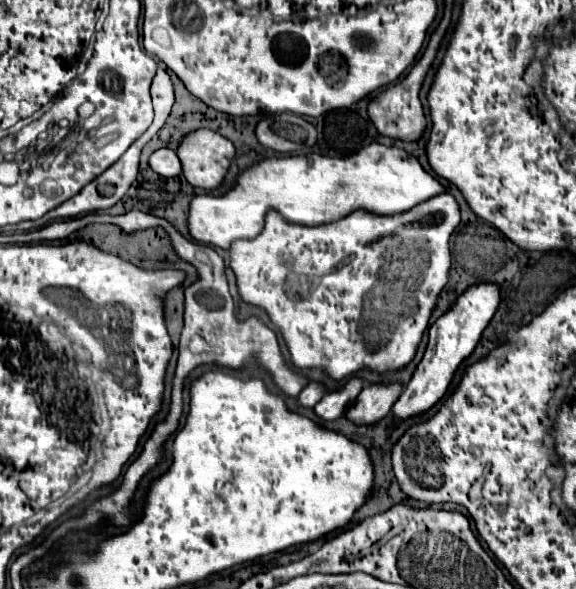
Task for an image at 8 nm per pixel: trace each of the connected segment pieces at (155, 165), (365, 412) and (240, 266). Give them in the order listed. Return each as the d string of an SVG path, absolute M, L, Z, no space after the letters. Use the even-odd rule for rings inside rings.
M159 148L151 154L149 158L149 166L159 174L159 176L165 176L165 178L175 178L183 172L183 164L177 156L175 150L171 148Z
M399 382L369 384L359 392L357 402L349 408L347 416L357 424L373 424L381 420L385 414L389 414L391 406L395 404L401 392L403 386Z
M443 192L431 200L415 206L413 210L403 212L403 214L377 216L377 214L369 214L363 210L355 210L339 222L331 222L331 224L323 224L323 226L315 226L315 228L307 228L307 226L299 226L299 224L287 224L277 212L271 212L267 216L265 230L257 238L237 240L235 244L231 244L231 268L237 276L237 288L239 288L241 298L249 304L265 308L265 312L271 316L273 326L283 334L283 338L289 346L289 352L291 352L291 364L295 368L299 368L299 370L321 368L335 380L347 380L349 376L353 376L361 368L369 368L375 372L397 370L397 368L403 368L405 364L409 364L413 360L417 346L421 342L421 336L427 328L431 310L437 302L437 296L447 284L447 272L449 272L449 262L451 262L449 236L459 226L459 220L461 220L459 204L455 202L453 194L449 194L449 192Z

